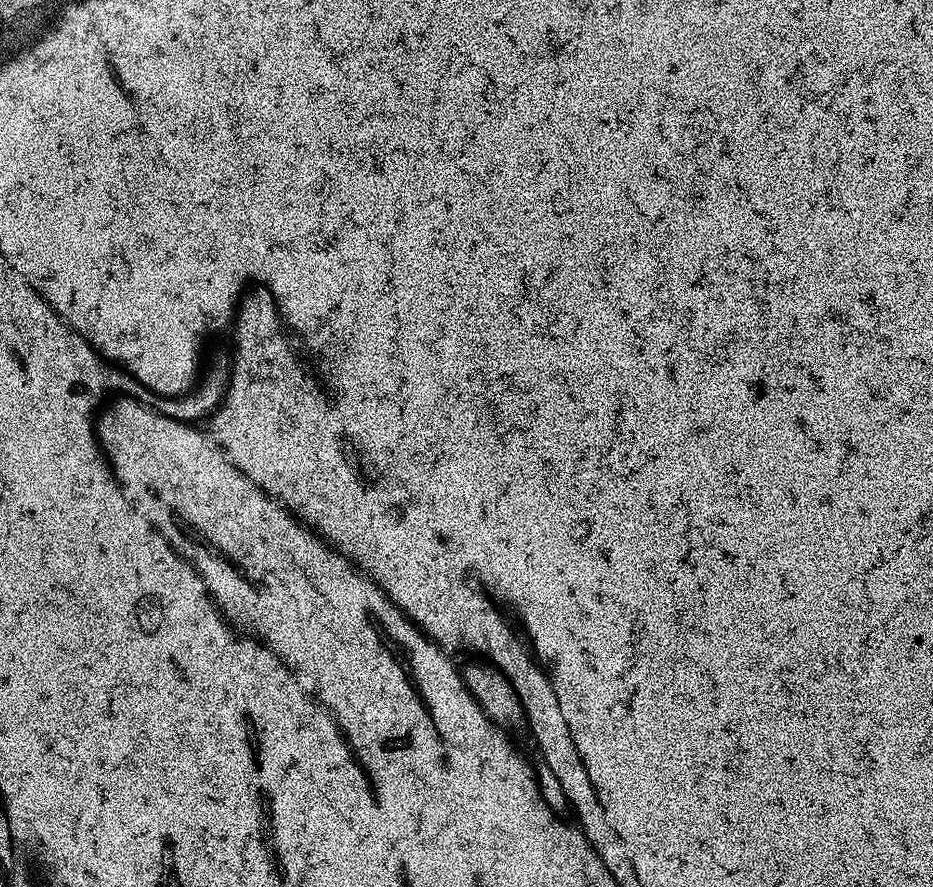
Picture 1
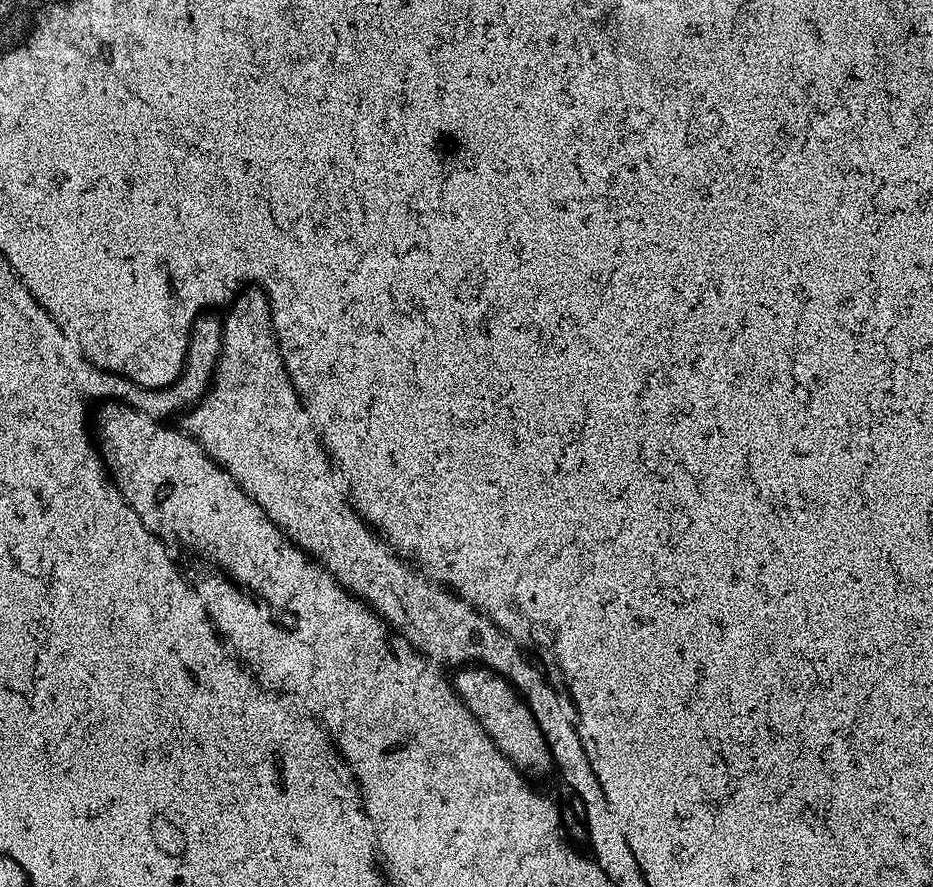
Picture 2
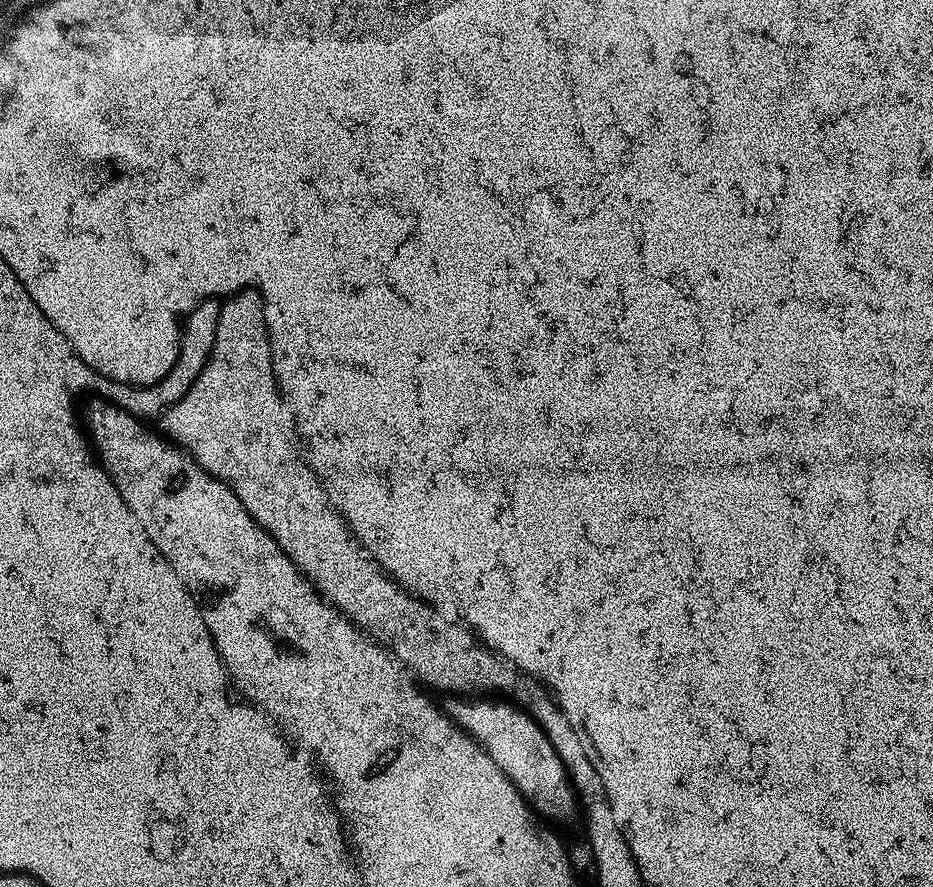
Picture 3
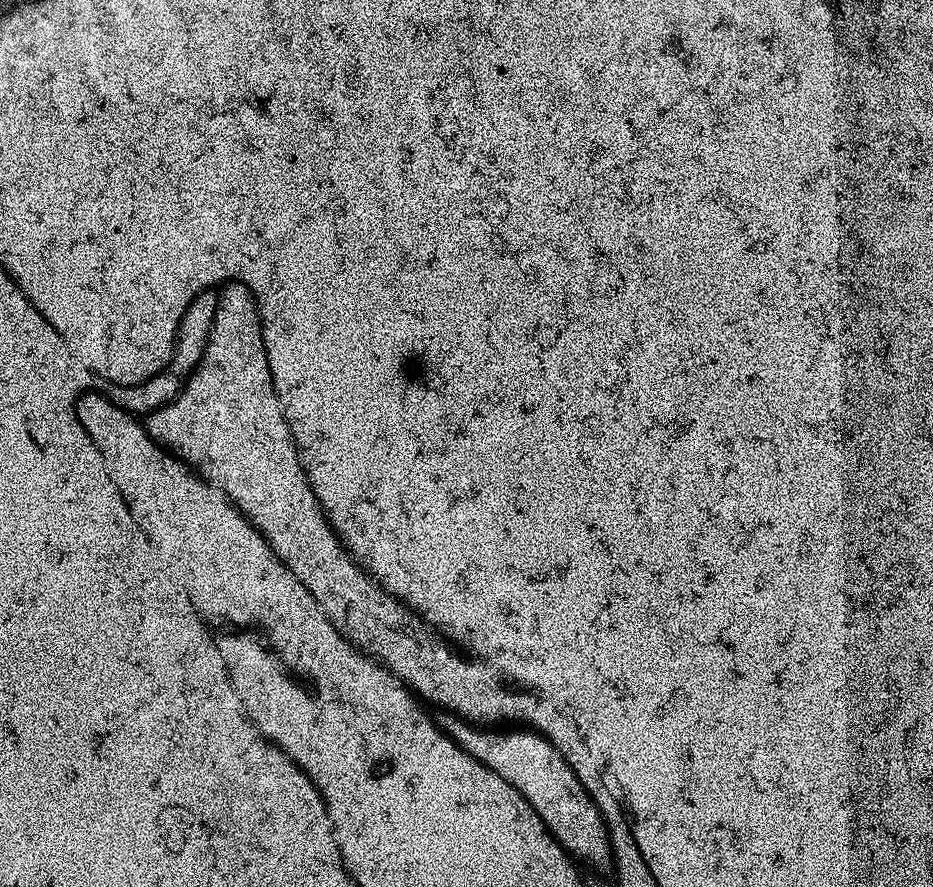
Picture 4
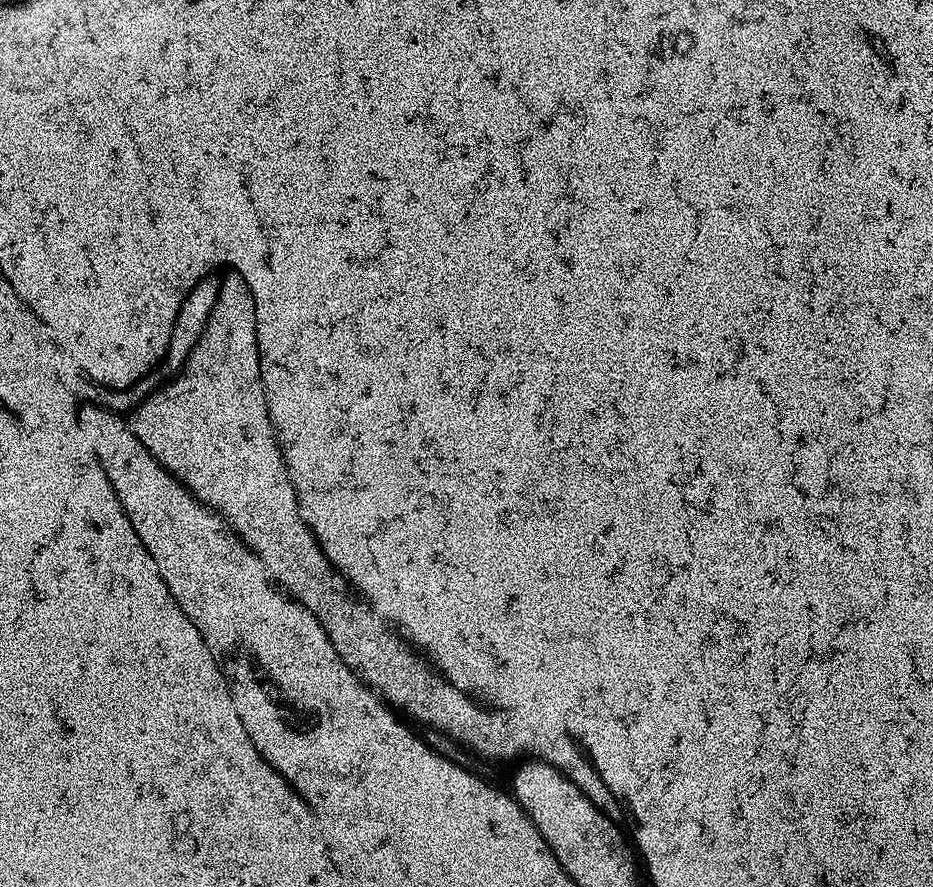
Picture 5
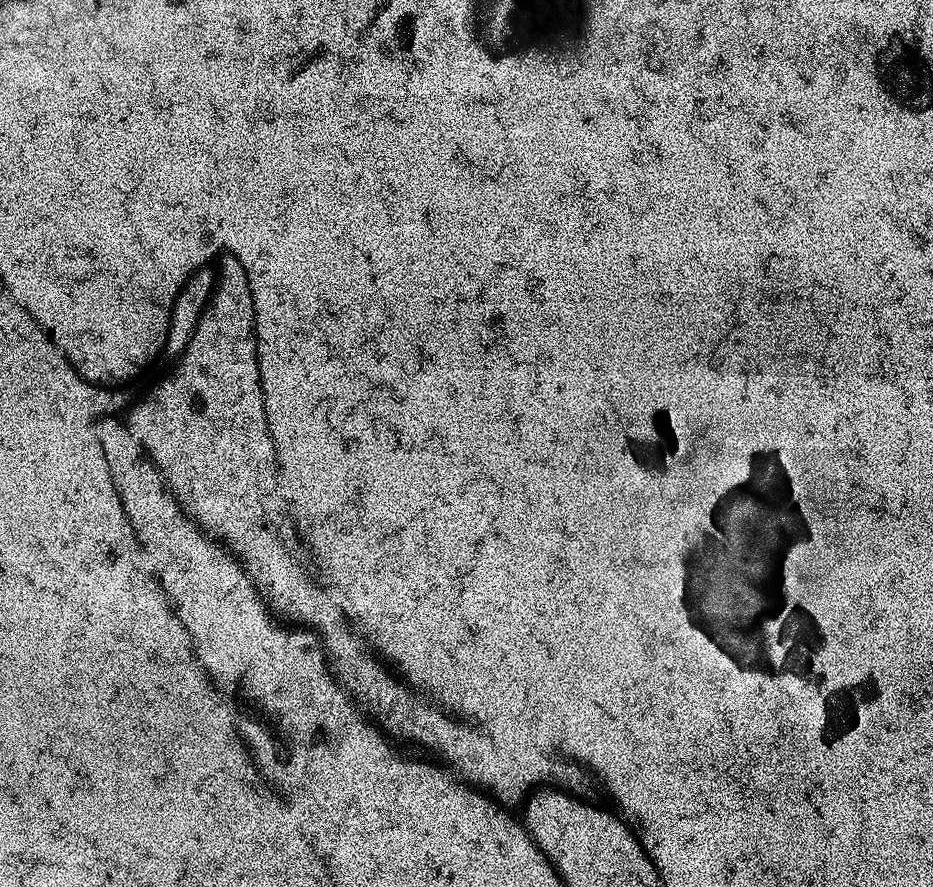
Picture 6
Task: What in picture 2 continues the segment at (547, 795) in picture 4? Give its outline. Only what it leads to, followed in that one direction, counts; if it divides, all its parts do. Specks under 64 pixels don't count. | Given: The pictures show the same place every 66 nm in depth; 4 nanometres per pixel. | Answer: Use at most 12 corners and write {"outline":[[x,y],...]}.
{"outline":[[483,665],[453,673],[461,703],[529,778],[552,755],[516,687]]}

